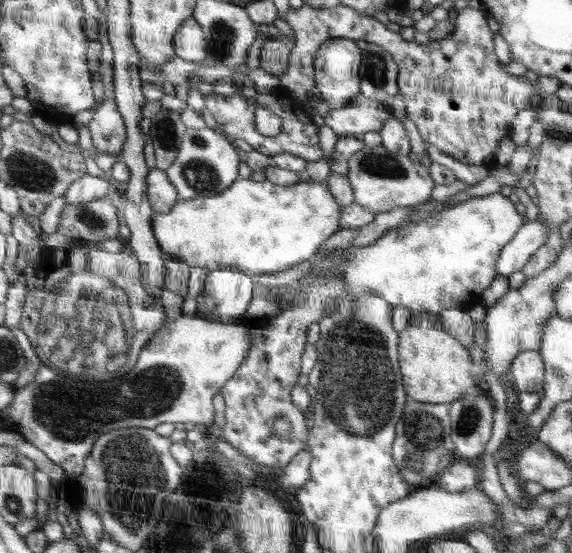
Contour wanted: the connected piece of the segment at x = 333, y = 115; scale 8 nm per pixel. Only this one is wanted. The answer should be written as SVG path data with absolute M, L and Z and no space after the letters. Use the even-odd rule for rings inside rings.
M359 93L353 101L340 109L331 109L324 116L325 126L339 137L360 136L364 132L378 132L383 123L393 117L391 103L375 100Z

